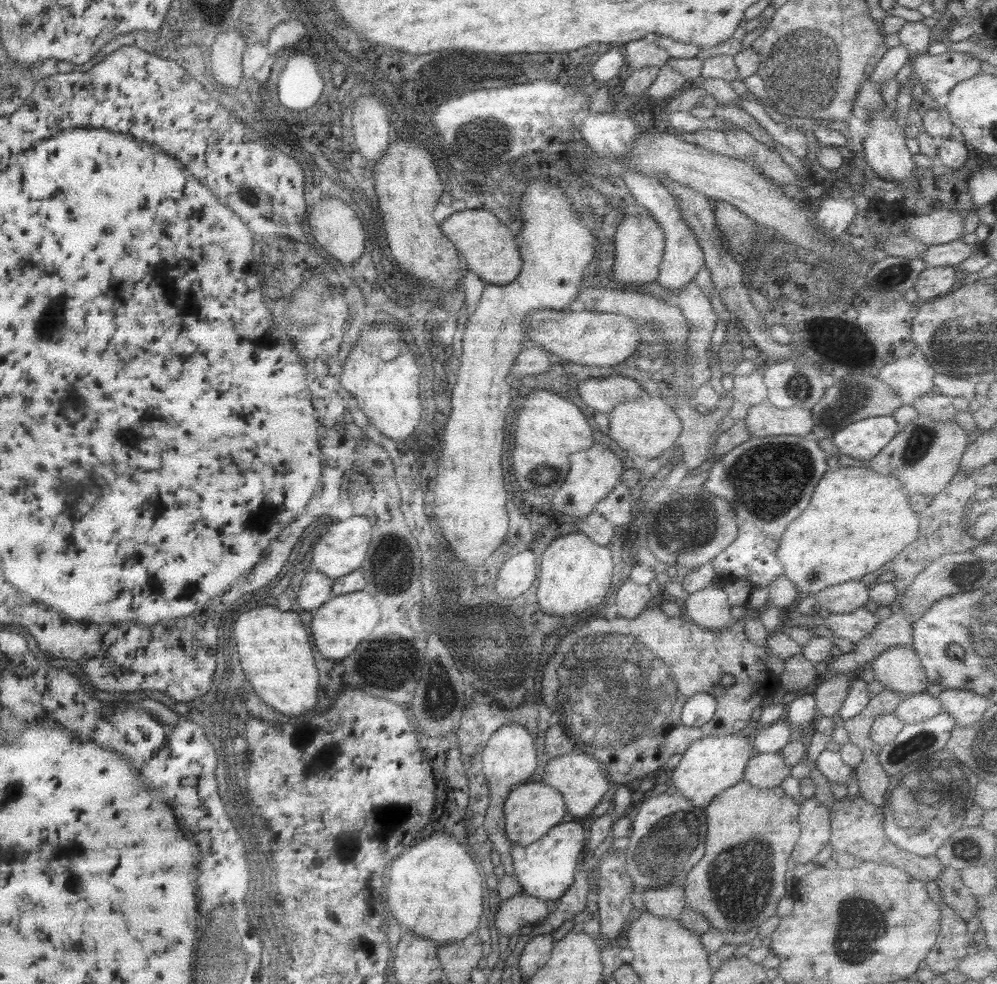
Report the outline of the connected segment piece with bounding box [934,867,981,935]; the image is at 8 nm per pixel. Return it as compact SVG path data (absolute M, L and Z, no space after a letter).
M945 867L934 883L939 890L939 896L941 896L940 904L947 906L964 921L967 932L971 935L980 930L980 922L975 916L977 915L976 900L961 883L959 872L953 868Z

